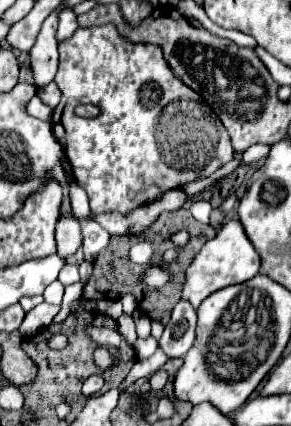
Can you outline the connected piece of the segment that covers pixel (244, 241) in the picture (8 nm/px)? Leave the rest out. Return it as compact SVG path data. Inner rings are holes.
M233 218L217 232L215 238L211 238L203 246L203 250L195 256L195 260L187 268L183 298L191 300L191 304L197 308L201 304L201 300L205 300L215 290L231 286L231 284L245 282L245 280L253 278L257 274L259 274L259 254L255 252L251 240L247 238L247 234L243 230L243 224L237 218Z

